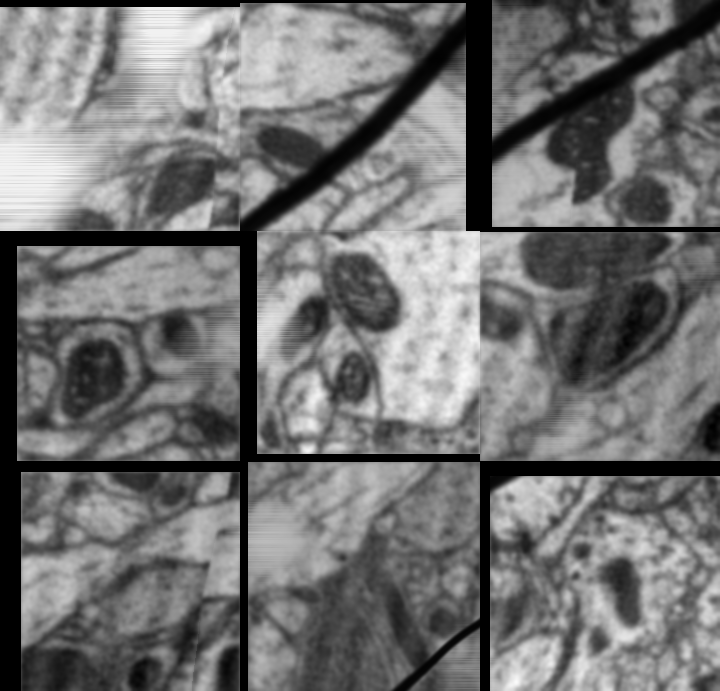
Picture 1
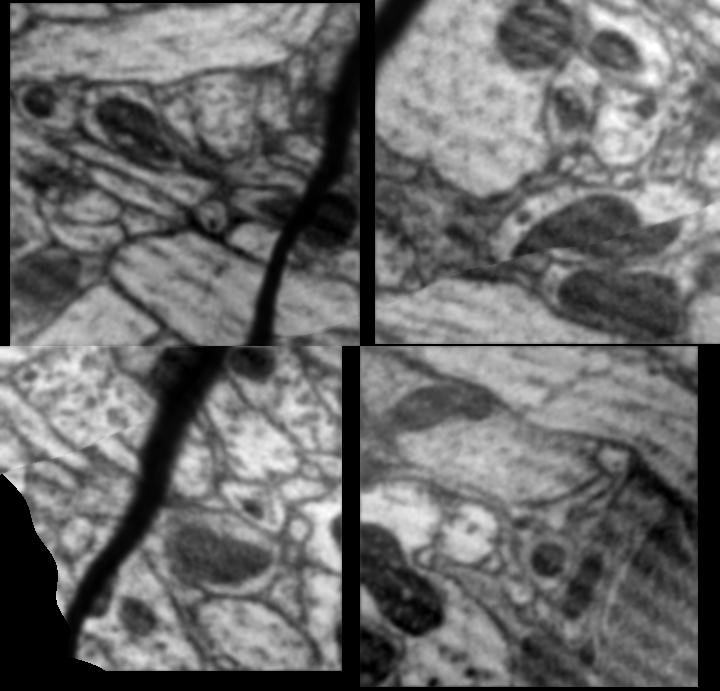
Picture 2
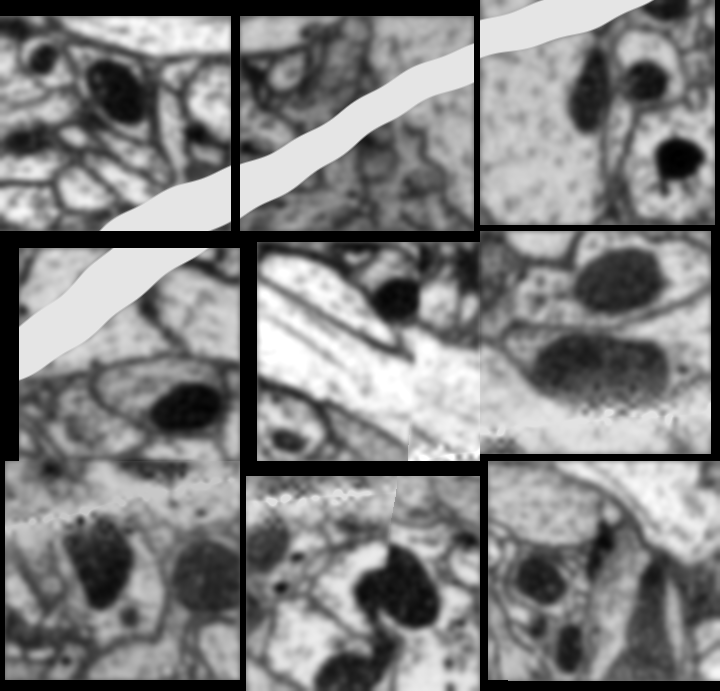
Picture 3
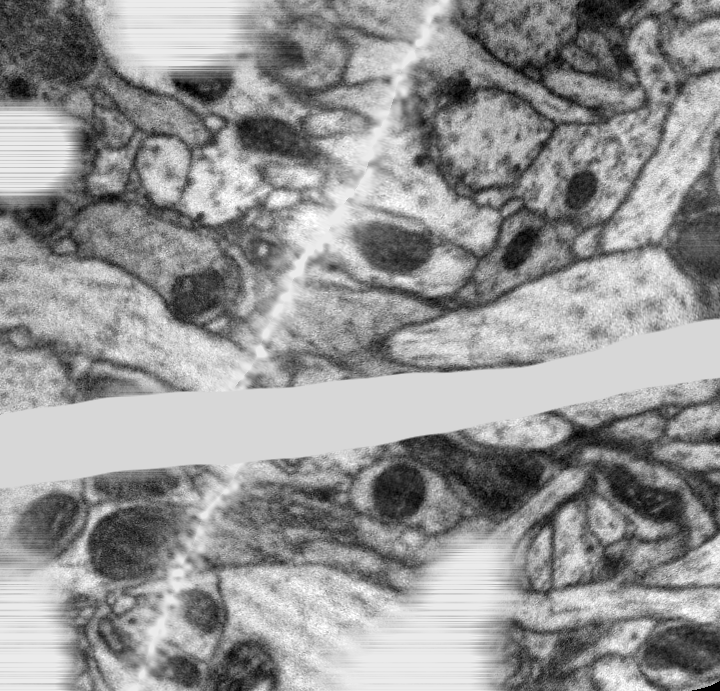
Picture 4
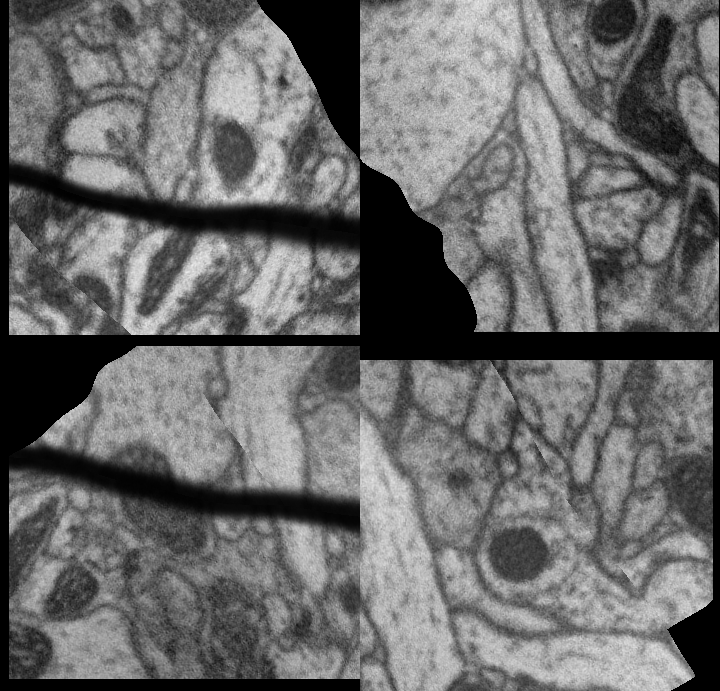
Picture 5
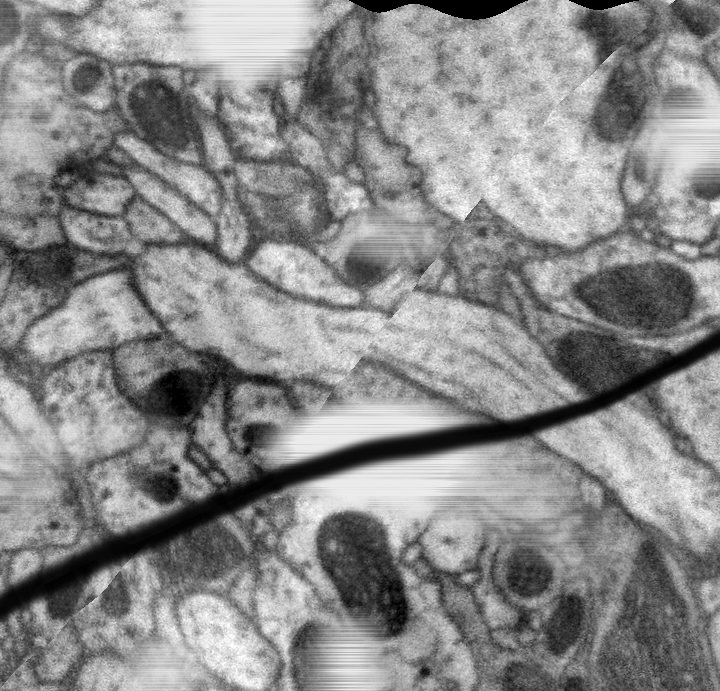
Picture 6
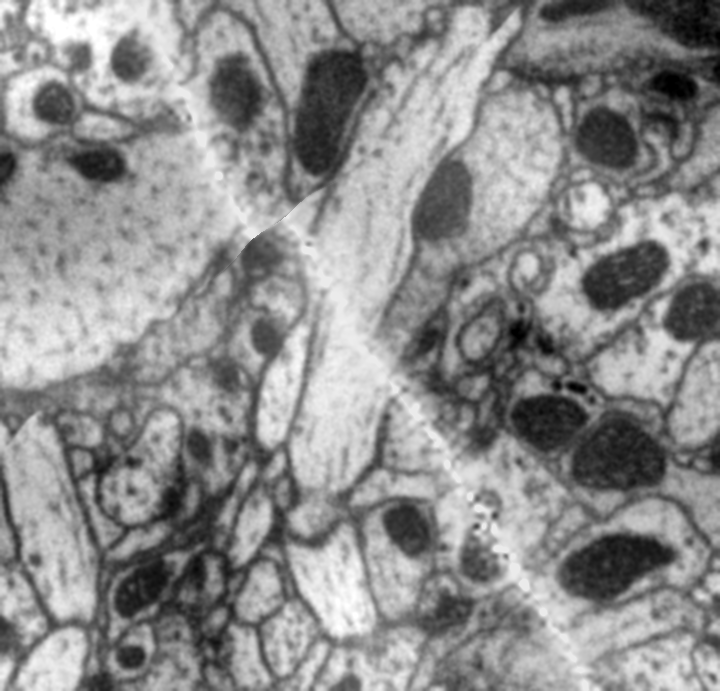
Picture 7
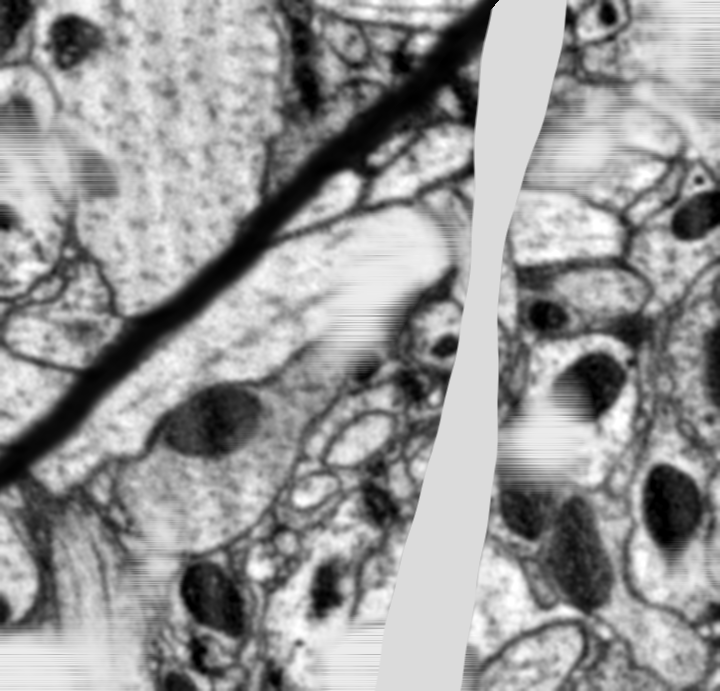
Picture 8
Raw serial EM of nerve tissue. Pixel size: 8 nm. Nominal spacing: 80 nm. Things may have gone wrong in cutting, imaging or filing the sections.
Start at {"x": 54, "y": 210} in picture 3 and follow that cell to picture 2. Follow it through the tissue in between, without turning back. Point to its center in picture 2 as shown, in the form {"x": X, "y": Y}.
{"x": 84, "y": 239}

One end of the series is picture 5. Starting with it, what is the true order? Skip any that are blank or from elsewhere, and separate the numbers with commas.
5, 4, 1, 2, 6, 3, 7, 8

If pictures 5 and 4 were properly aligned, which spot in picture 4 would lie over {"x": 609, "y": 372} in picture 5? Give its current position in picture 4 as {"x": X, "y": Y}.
{"x": 494, "y": 81}

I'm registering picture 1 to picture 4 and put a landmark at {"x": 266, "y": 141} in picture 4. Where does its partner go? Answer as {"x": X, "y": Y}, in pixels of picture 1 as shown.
{"x": 603, "y": 102}

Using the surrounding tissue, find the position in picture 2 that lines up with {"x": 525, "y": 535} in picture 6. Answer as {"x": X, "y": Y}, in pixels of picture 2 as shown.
{"x": 534, "y": 521}

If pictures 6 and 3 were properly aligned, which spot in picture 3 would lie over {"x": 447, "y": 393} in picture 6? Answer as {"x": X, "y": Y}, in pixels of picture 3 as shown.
{"x": 439, "y": 431}

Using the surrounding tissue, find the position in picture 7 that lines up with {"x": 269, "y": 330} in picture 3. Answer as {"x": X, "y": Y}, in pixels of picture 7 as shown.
{"x": 326, "y": 454}

